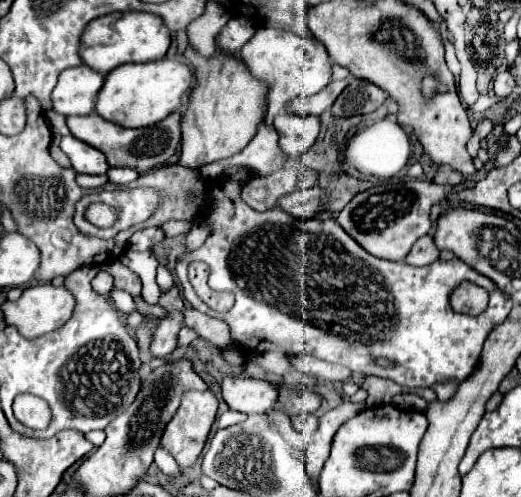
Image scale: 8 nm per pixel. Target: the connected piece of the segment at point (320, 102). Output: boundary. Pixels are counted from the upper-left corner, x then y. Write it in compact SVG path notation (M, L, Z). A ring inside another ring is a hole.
M347 80L341 82L329 82L321 92L317 92L315 96L309 98L299 98L293 104L289 104L291 112L297 114L323 114L325 110L329 110L333 106L333 102L337 100L337 96L341 94L341 90L347 86Z

